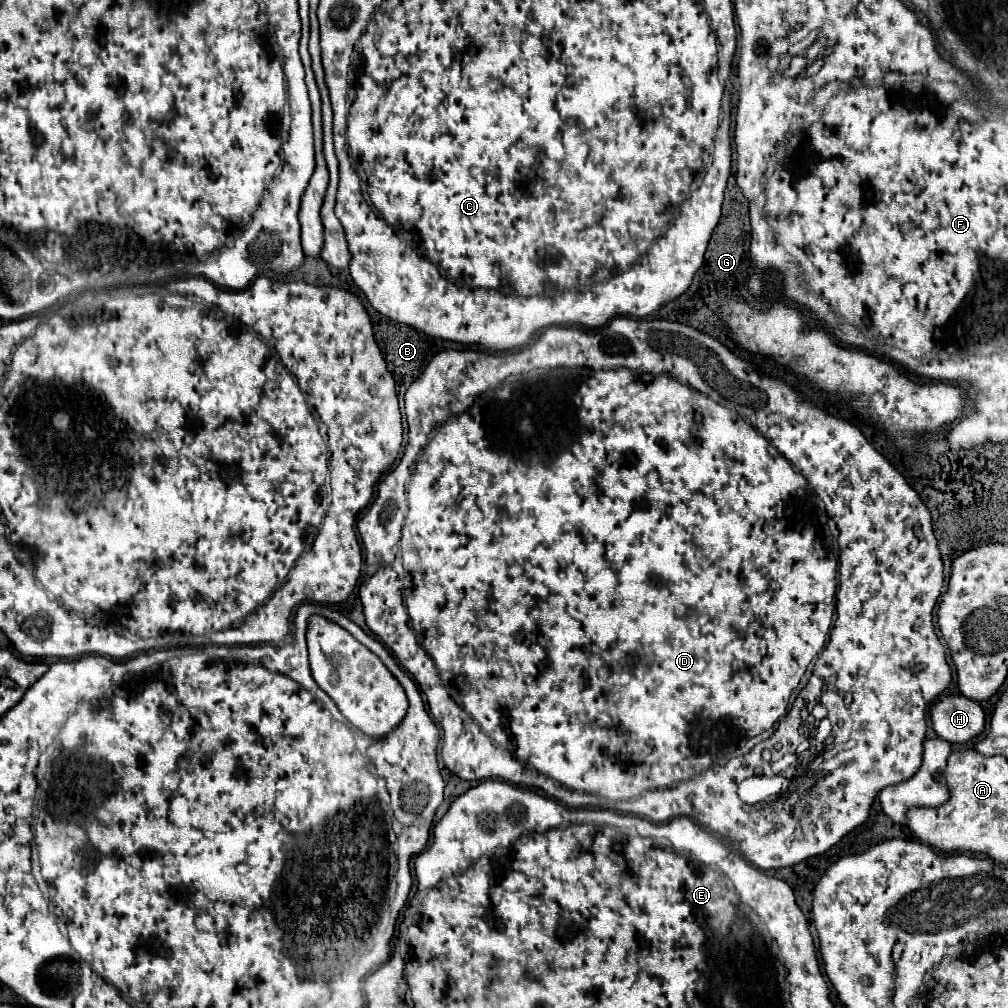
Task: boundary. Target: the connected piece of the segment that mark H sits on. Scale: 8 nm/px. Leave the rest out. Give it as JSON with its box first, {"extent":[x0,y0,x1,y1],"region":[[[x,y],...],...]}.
{"extent":[930,695,984,743],"region":[[[964,695],[942,697],[930,709],[932,727],[948,743],[966,743],[984,729],[984,711],[980,703]]]}

